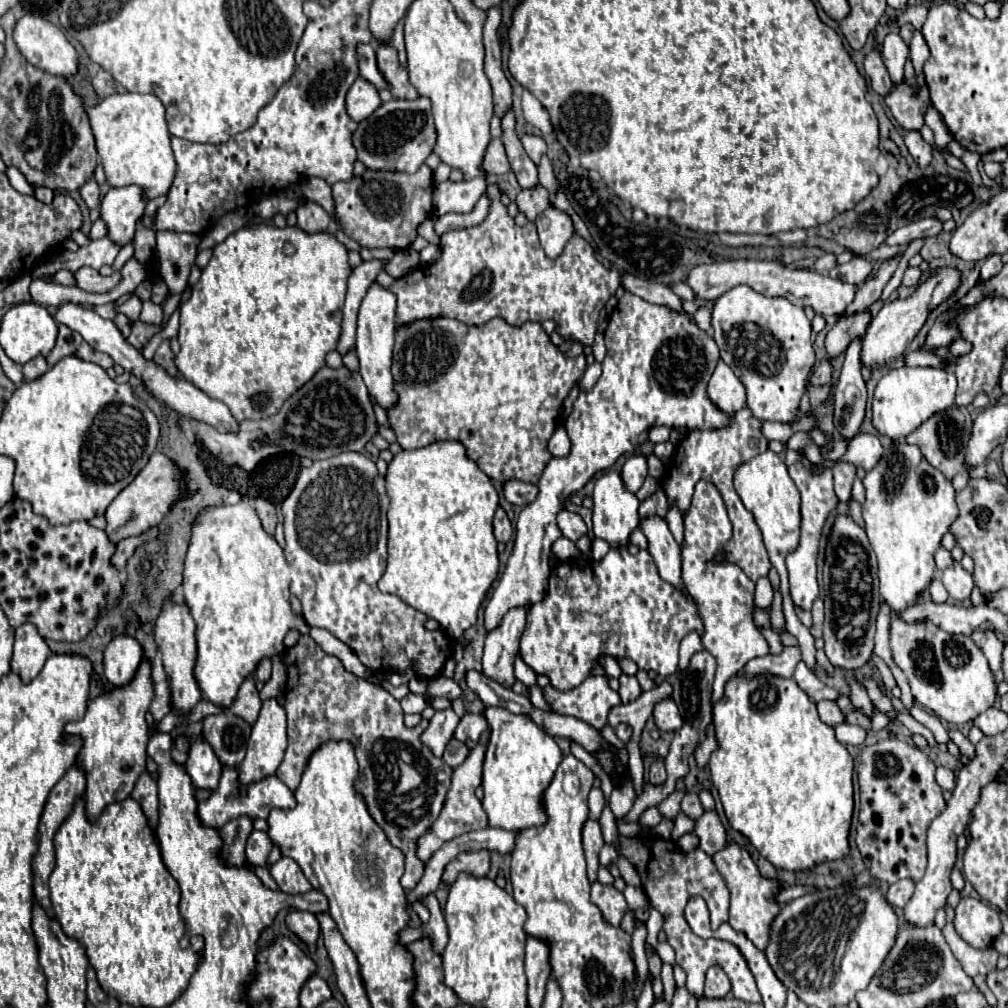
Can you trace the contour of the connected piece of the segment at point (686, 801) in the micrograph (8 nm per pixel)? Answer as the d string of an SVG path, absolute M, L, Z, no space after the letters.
M686 793L686 795L684 795L684 799L682 799L682 811L684 811L688 817L692 817L692 819L698 819L698 817L704 813L702 803L700 803L700 799L698 799L696 793Z

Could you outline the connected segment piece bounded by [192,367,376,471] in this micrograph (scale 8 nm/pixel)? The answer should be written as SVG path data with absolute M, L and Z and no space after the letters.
M322 367L272 417L258 421L246 419L240 423L236 433L220 433L200 421L192 421L192 429L206 449L226 465L240 465L242 469L252 471L262 459L276 453L294 453L316 461L344 451L362 451L376 433L376 417L360 373L348 373L346 367Z

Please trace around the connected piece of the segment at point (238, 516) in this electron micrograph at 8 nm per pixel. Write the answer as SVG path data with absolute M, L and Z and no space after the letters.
M246 501L236 505L208 505L192 521L192 539L184 563L184 601L196 621L198 655L194 677L202 689L202 695L214 705L232 705L238 687L248 673L256 669L256 663L264 657L272 657L284 651L284 637L290 629L306 635L310 627L290 605L290 567L278 541L268 535L256 515L254 507Z

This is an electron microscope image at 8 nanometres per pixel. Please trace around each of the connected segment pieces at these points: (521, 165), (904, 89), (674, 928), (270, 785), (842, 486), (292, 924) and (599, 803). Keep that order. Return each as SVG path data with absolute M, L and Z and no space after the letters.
M508 109L506 115L502 117L502 143L506 147L506 155L508 161L512 165L512 171L520 183L522 189L534 187L538 183L538 171L532 159L528 159L520 137L516 133L516 117L514 117L514 109Z
M906 79L894 83L884 103L890 107L892 115L898 123L908 129L920 129L924 125L924 115L930 107L930 93L926 85L916 83L916 87L908 85Z
M618 835L616 843L606 843L600 851L600 865L610 869L612 863L618 863L618 857L626 857L636 873L640 875L642 881L642 889L650 901L650 905L654 909L658 909L664 917L664 933L668 935L668 943L672 945L672 949L676 951L676 965L680 965L686 975L686 989L694 995L694 997L702 997L702 987L704 987L704 975L710 967L718 965L726 971L726 975L730 977L732 983L732 993L736 999L742 1001L750 1001L750 1003L760 1003L762 995L756 987L756 979L744 959L744 955L740 953L740 949L728 941L720 941L720 939L702 939L698 935L692 933L692 929L688 927L686 919L684 919L684 907L688 903L690 897L700 895L708 907L712 915L720 915L724 917L728 913L728 903L730 903L730 893L728 887L724 883L724 877L716 871L712 859L702 851L690 851L684 853L676 843L660 839L660 837L626 837L626 835Z
M224 767L218 789L210 795L208 801L198 803L198 817L202 813L202 823L204 825L222 827L222 825L226 825L228 821L232 821L232 819L236 819L240 815L246 815L250 819L268 819L268 815L270 815L270 811L274 807L278 807L278 809L292 809L292 807L296 807L294 793L276 775L270 775L270 777L264 777L260 781L244 785L244 783L238 781L236 767Z
M838 461L838 463L832 467L832 471L834 471L834 491L836 491L838 499L844 501L844 503L850 503L852 483L854 483L854 477L856 477L854 465Z
M290 911L286 917L286 927L298 935L300 941L308 945L310 951L316 951L316 941L320 935L320 925L316 917L308 911Z
M592 789L590 791L588 805L590 805L590 819L598 819L604 811L604 793L602 793L602 789Z

